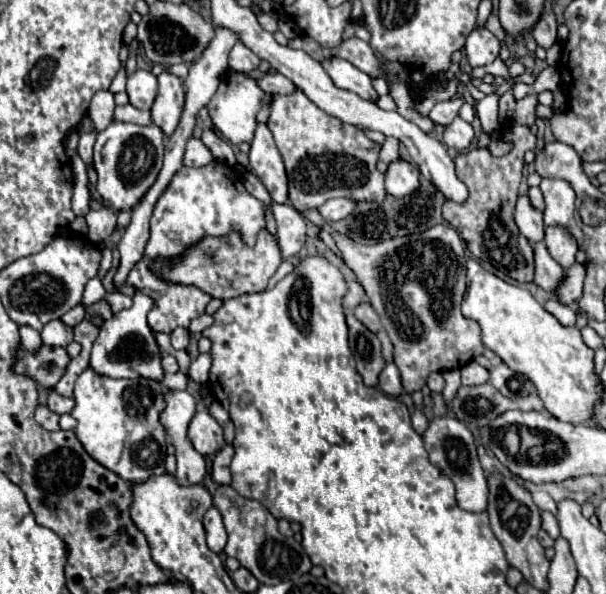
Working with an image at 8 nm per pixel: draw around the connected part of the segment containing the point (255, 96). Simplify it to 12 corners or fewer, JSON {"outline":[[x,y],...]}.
{"outline":[[219,85],[207,109],[231,143],[251,143],[263,89]]}

